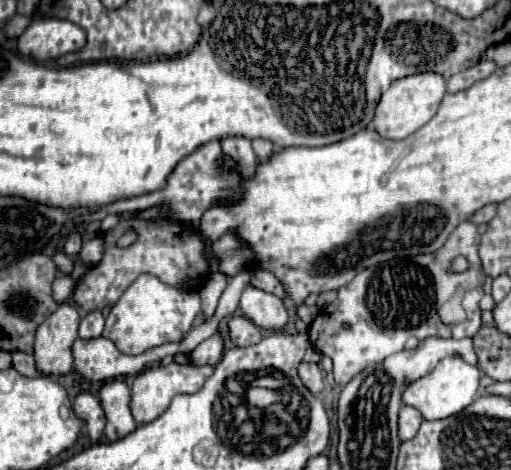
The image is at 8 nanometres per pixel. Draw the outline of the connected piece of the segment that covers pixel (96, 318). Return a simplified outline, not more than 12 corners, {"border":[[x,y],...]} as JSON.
{"border":[[90,311],[80,321],[80,339],[96,339],[104,329],[104,315]]}

